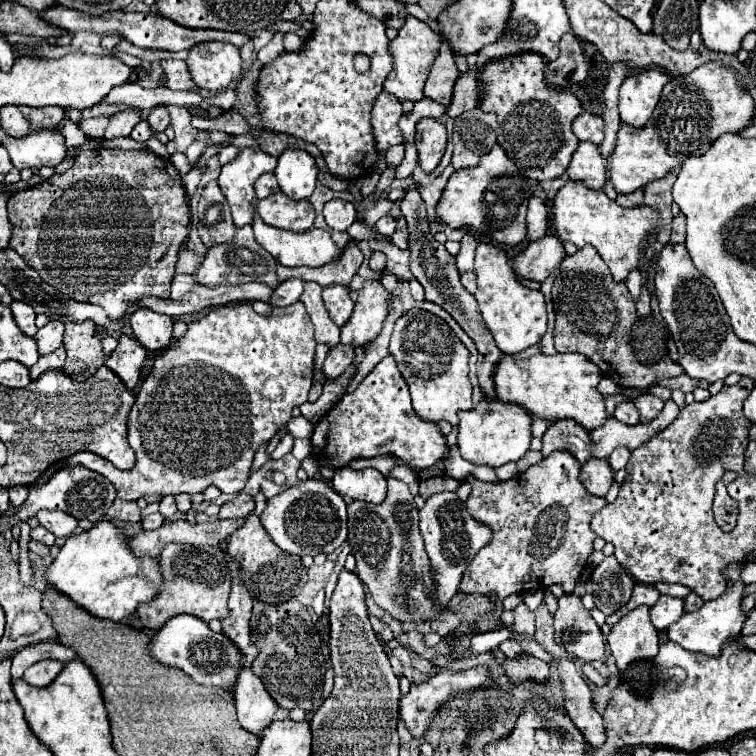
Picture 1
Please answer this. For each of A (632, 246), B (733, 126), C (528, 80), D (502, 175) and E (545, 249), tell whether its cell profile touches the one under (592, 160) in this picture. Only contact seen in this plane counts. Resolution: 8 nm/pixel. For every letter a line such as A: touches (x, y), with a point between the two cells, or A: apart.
A: touches (584, 183)
B: touches (605, 170)
C: touches (571, 158)
D: apart
E: apart

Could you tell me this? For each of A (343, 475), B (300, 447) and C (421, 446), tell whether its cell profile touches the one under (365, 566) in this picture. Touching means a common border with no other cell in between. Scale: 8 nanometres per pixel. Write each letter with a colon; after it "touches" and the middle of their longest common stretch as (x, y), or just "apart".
A: touches (386, 491)
B: apart
C: touches (375, 456)

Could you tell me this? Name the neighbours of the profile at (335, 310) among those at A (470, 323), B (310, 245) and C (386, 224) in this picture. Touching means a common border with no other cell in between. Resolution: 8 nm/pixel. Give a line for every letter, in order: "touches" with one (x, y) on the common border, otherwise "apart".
A: apart
B: apart
C: apart

